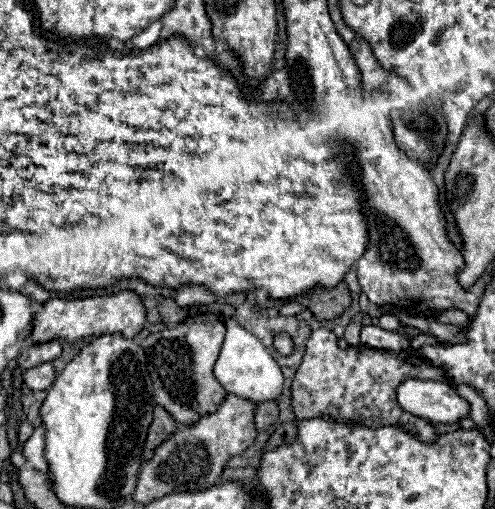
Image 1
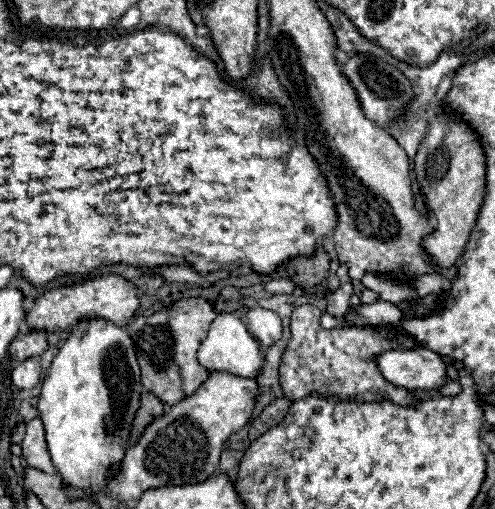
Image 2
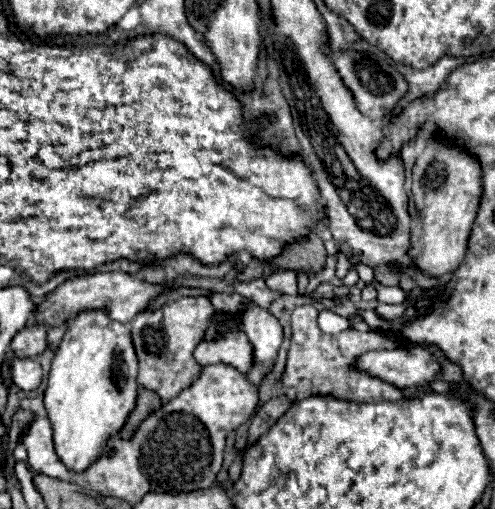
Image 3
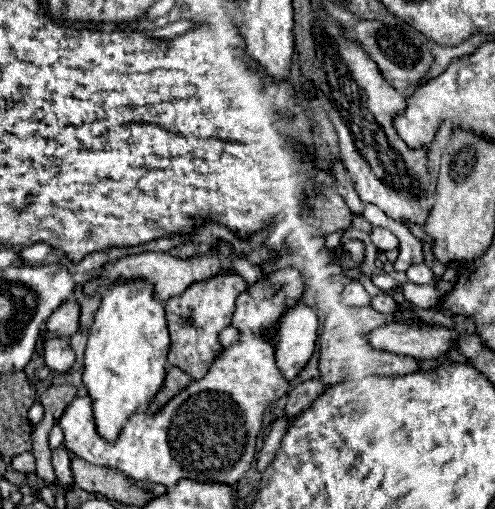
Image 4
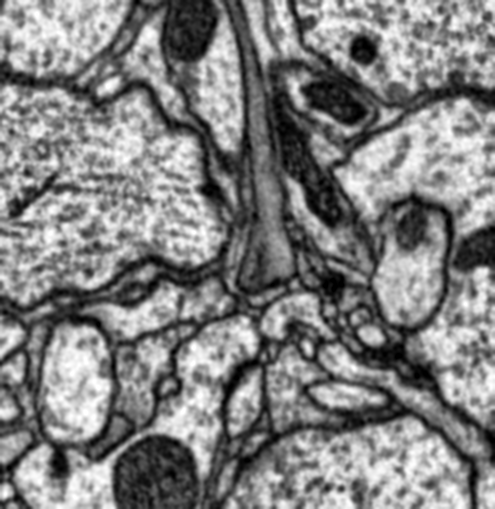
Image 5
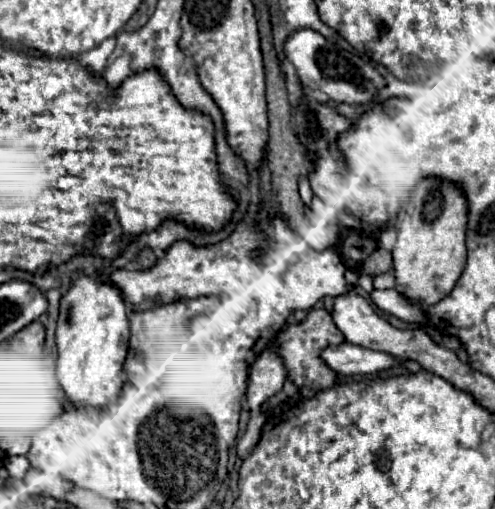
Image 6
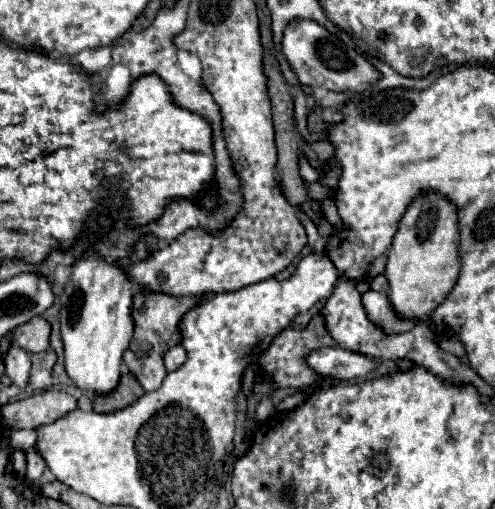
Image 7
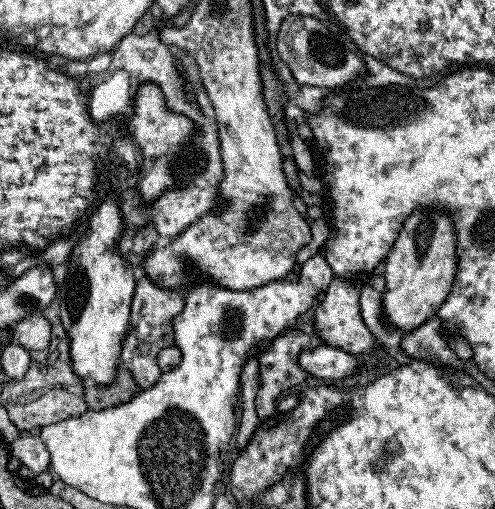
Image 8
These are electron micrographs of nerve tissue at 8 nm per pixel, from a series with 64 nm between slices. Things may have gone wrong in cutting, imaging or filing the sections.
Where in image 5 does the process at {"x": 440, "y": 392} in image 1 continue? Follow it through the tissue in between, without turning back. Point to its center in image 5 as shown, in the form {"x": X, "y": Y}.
{"x": 336, "y": 395}

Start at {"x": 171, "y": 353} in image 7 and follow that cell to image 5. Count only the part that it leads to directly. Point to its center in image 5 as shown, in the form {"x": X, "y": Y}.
{"x": 168, "y": 387}

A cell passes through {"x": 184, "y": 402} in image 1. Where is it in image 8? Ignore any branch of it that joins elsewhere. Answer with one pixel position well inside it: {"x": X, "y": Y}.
{"x": 151, "y": 333}

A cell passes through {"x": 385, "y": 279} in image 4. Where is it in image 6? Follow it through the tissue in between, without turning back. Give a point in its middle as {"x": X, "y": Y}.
{"x": 172, "y": 450}

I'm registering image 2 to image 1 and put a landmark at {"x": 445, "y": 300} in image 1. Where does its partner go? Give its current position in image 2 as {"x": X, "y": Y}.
{"x": 427, "y": 271}

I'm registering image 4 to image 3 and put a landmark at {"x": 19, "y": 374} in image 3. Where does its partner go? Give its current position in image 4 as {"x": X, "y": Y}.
{"x": 52, "y": 354}

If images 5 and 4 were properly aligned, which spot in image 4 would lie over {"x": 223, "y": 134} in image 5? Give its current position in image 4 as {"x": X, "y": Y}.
{"x": 274, "y": 75}

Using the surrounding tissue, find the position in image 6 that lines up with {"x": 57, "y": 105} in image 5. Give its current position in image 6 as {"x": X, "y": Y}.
{"x": 73, "y": 77}

